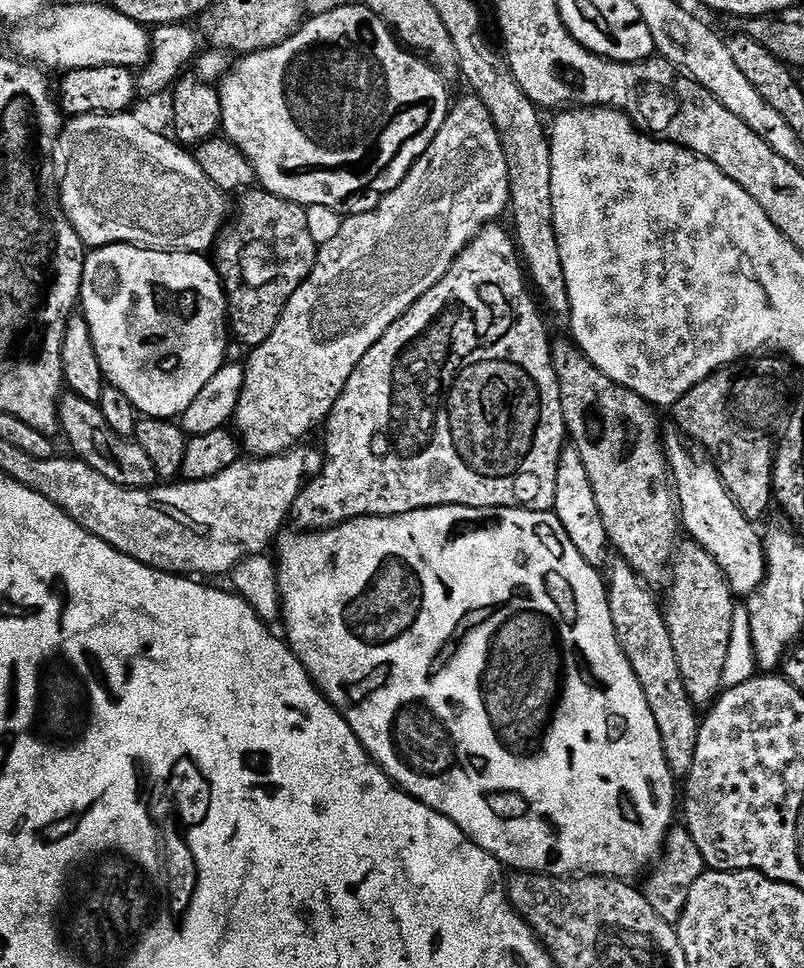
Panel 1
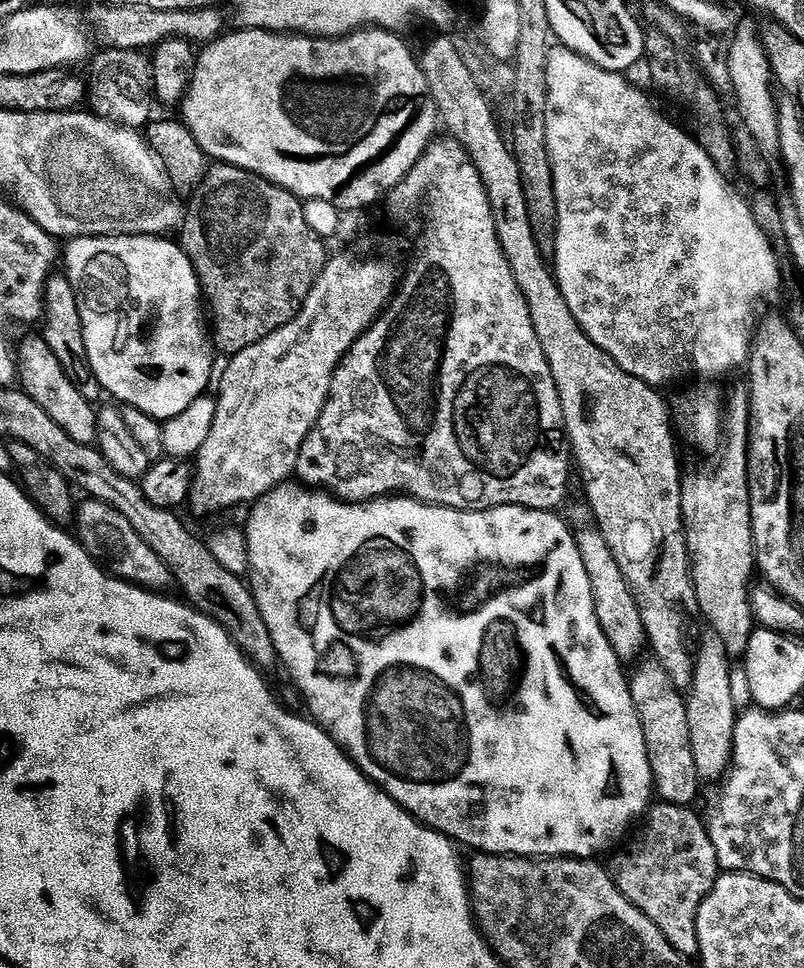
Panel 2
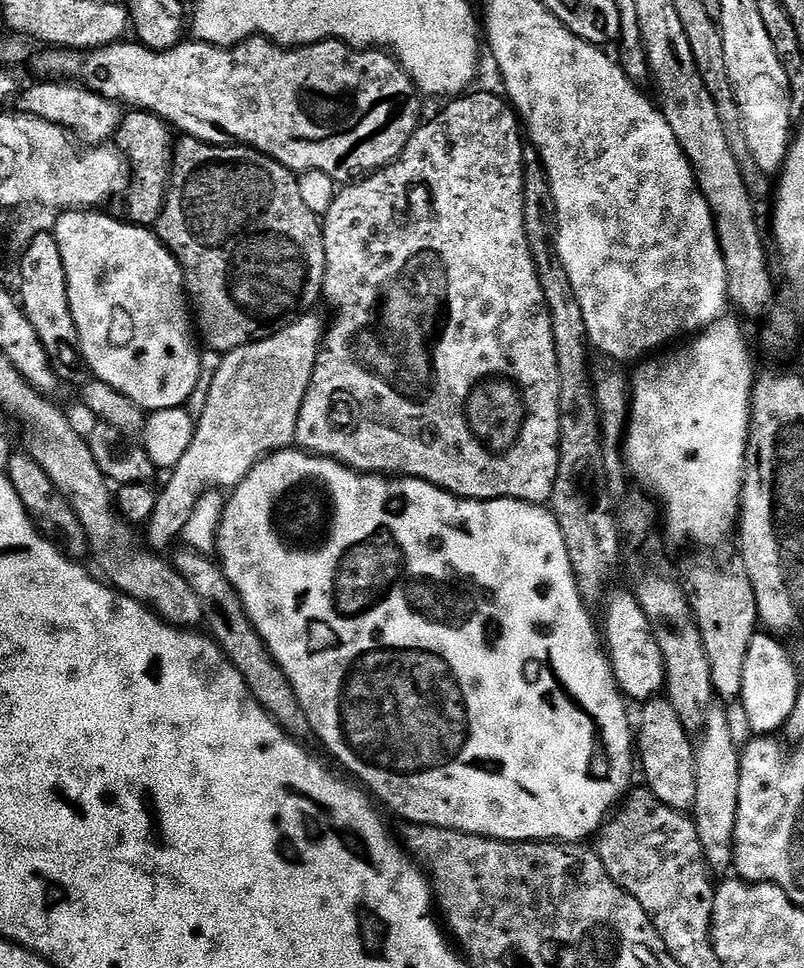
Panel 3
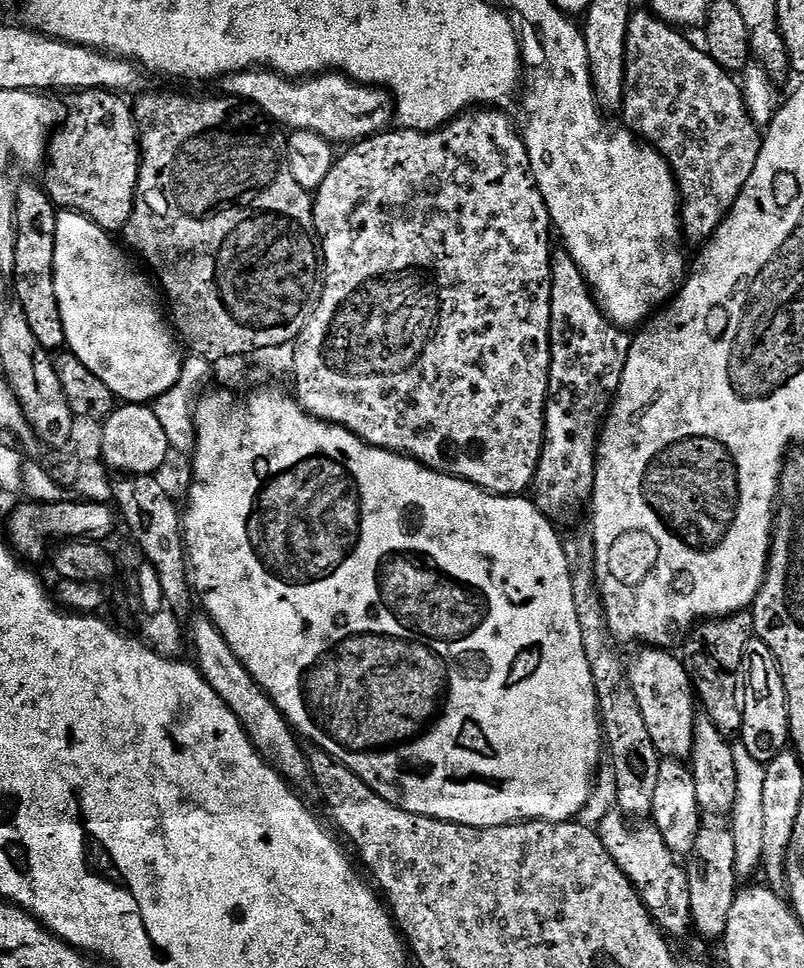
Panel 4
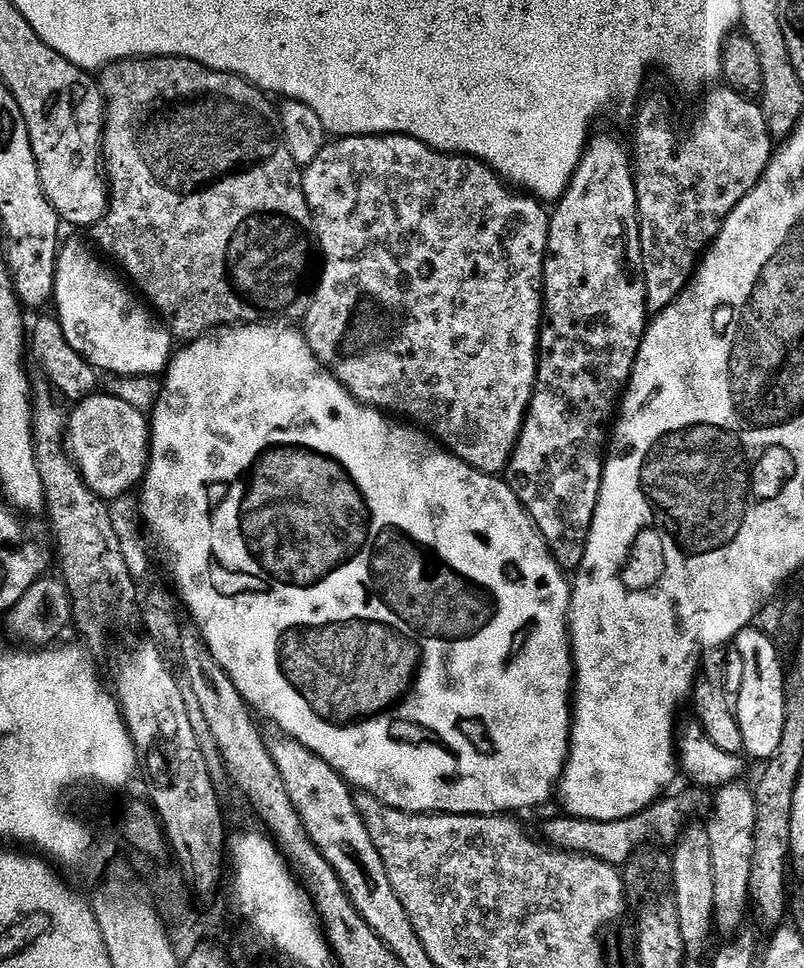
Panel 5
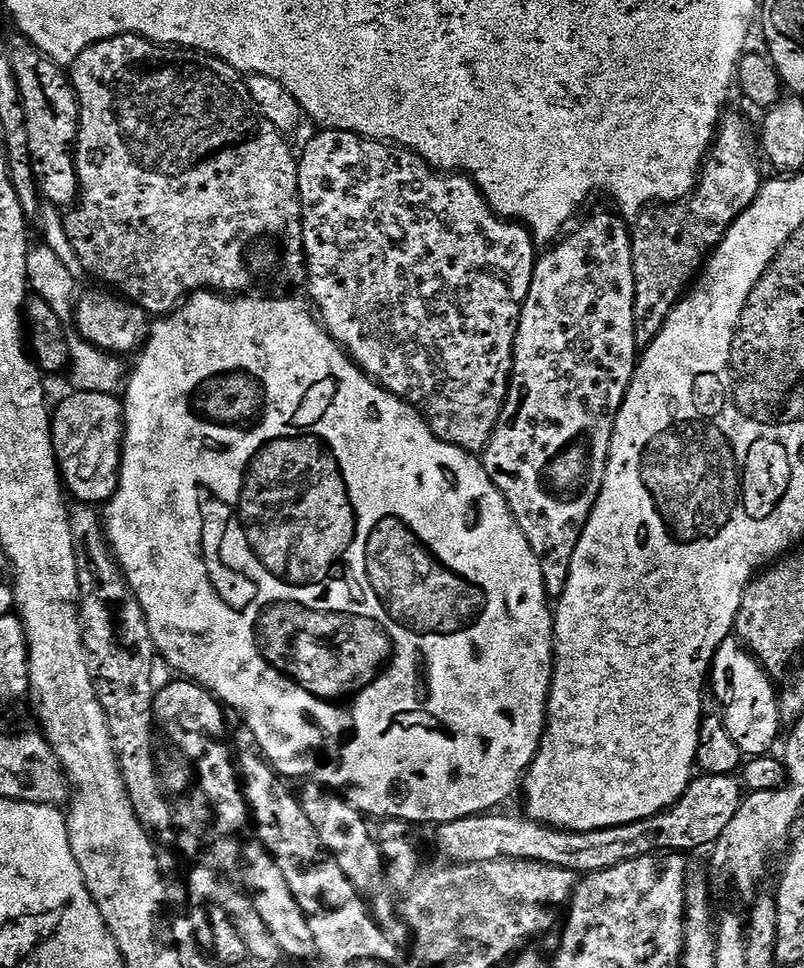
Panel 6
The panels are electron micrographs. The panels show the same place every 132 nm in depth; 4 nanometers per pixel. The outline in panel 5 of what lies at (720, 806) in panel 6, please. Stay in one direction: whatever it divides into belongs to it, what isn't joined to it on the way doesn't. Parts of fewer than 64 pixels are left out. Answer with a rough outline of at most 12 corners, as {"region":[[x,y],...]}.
{"region":[[661,798],[614,822],[561,816],[543,839],[620,868],[649,836],[675,845],[696,808]]}

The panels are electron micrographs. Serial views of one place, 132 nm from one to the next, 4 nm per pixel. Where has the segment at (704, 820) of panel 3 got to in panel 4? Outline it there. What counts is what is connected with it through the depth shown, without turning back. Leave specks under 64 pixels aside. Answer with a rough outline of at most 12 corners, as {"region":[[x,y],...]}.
{"region":[[724,822],[697,836],[688,875],[695,933],[721,939],[738,895]]}

